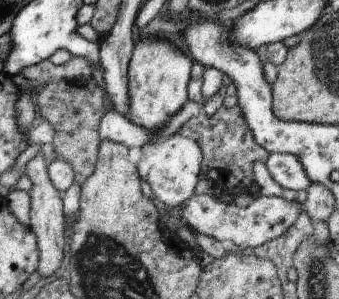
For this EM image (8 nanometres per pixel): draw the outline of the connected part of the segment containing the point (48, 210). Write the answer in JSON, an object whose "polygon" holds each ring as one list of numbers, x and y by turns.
{"polygon":[[33,148,32,158,26,162,24,166,24,174,29,178,31,186,26,192,30,196,30,207,28,210,28,226,36,236,36,245,38,246,38,265,37,271,41,277,46,277,55,272,63,256,63,238,68,234,67,221,63,216,61,209,62,194,55,190,50,183,46,171,48,162,44,160,42,152]]}

